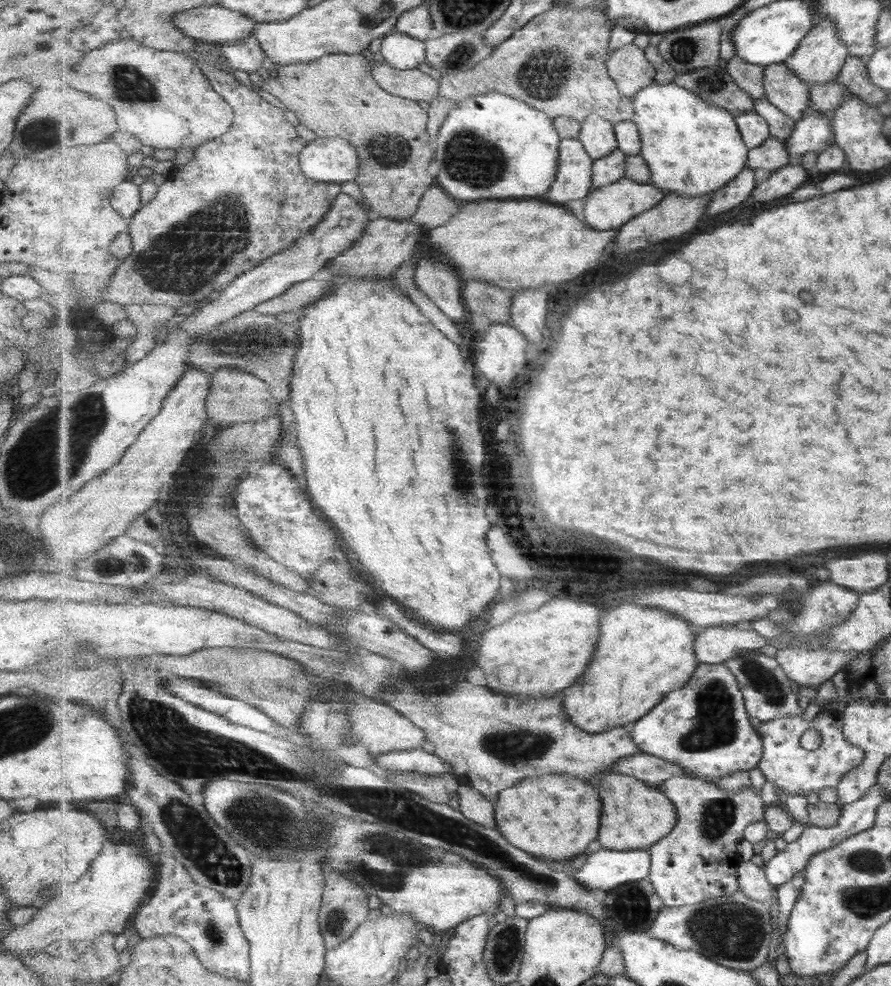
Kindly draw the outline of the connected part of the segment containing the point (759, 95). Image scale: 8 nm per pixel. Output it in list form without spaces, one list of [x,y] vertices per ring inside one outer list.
[[[736,55],[728,61],[727,69],[736,83],[750,93],[753,100],[765,98],[765,66],[751,64],[749,61],[743,60],[741,56]]]

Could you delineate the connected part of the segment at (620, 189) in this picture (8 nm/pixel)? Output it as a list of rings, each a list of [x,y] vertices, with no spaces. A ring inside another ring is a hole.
[[[626,176],[617,183],[593,187],[584,205],[586,222],[598,231],[621,228],[629,220],[655,208],[668,194],[667,190],[653,184],[641,184]]]

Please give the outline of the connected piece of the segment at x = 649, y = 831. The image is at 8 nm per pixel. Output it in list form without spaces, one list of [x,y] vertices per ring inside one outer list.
[[[609,773],[602,776],[597,790],[604,802],[604,815],[601,815],[601,828],[598,842],[603,849],[649,850],[656,842],[664,839],[675,827],[679,813],[673,801],[660,787],[647,784],[635,776]]]

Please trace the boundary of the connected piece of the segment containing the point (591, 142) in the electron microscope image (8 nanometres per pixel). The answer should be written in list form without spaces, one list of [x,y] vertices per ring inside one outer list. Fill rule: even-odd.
[[[598,114],[589,115],[582,123],[580,139],[595,161],[618,148],[615,125]]]

